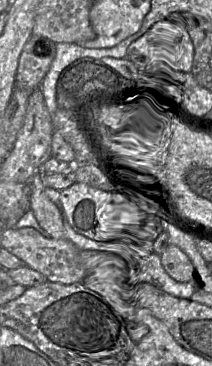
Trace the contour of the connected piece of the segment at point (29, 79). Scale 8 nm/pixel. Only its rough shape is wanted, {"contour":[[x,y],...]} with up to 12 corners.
{"contour":[[32,35],[19,57],[16,87],[30,95],[57,44]]}

